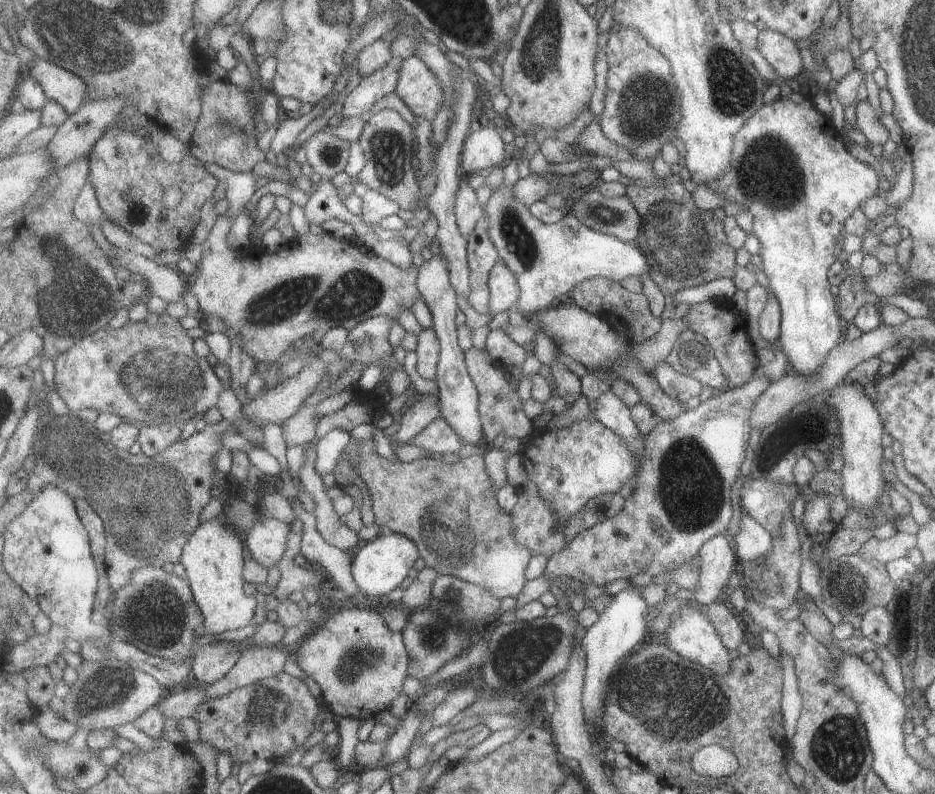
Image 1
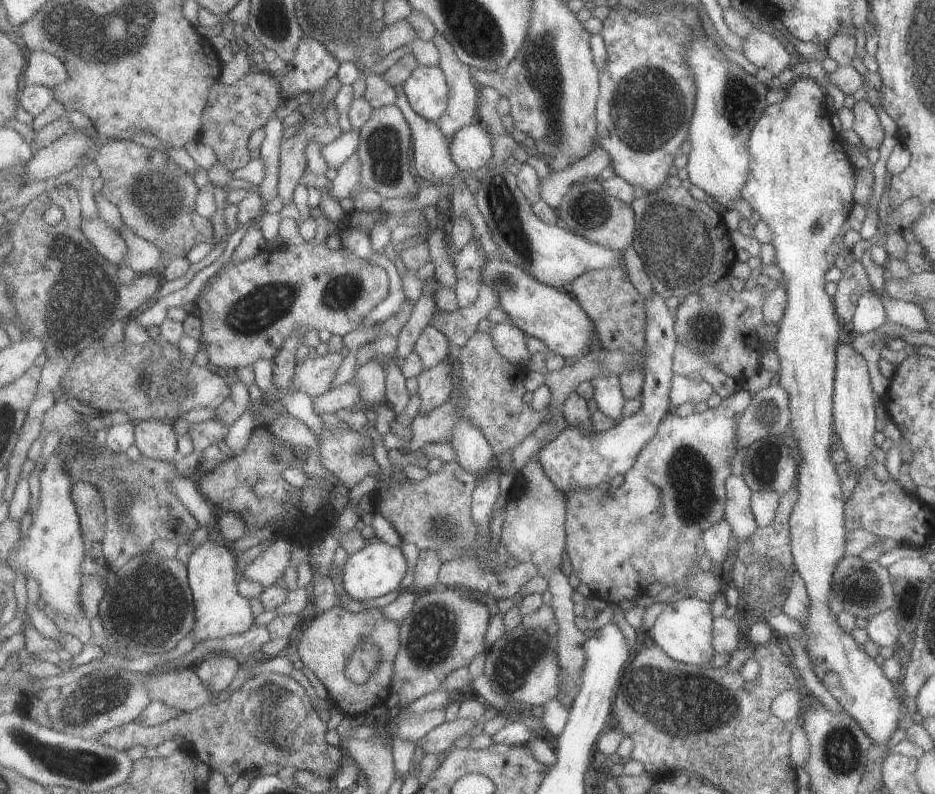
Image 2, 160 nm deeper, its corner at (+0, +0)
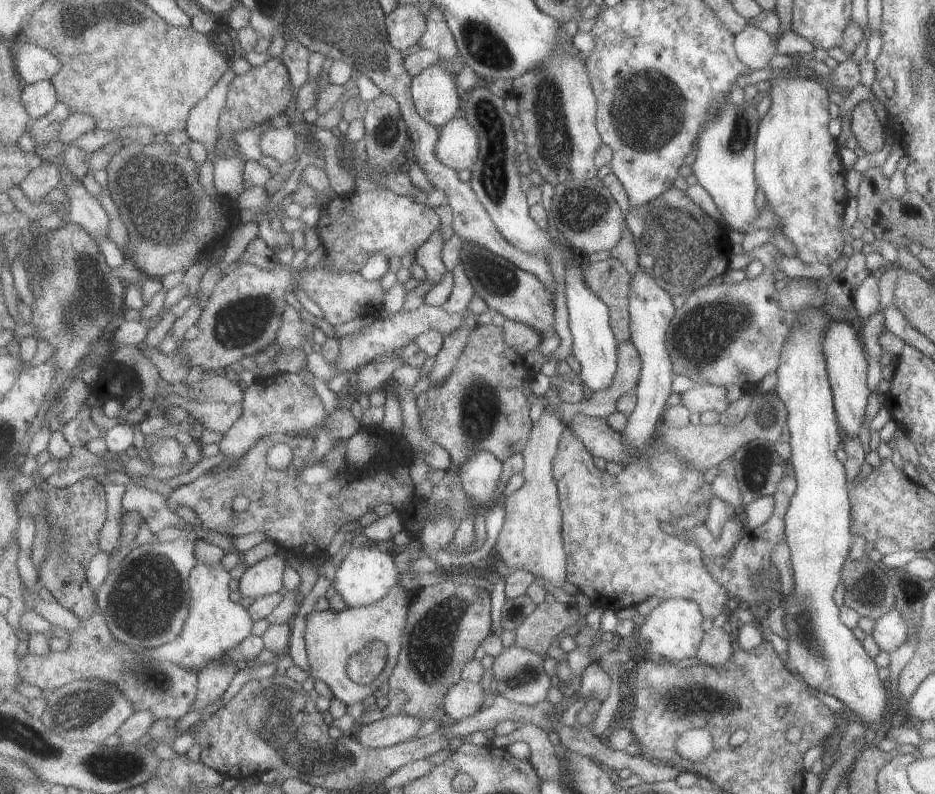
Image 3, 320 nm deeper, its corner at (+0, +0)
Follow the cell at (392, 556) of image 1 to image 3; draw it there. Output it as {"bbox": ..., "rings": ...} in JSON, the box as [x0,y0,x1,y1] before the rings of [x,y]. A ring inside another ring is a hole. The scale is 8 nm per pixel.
{"bbox":[333,546,399,607],"rings":[[[387,546],[351,548],[338,566],[333,579],[333,589],[342,597],[347,607],[364,607],[380,601],[398,582],[399,568],[394,551]]]}

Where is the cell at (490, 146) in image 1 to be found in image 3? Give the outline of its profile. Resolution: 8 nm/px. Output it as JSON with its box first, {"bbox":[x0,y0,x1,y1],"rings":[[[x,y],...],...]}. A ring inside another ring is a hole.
{"bbox":[436,113,480,171],"rings":[[[461,113],[440,128],[436,155],[440,161],[456,171],[475,166],[480,153],[480,136],[475,127]]]}

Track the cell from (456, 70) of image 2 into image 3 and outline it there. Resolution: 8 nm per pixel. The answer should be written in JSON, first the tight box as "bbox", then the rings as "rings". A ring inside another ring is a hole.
{"bbox":[403,2,459,60],"rings":[[[431,2],[430,9],[428,10],[428,24],[427,24],[427,32],[421,37],[421,40],[418,42],[417,48],[411,48],[411,50],[404,51],[403,53],[406,56],[409,56],[409,52],[415,52],[416,49],[431,49],[438,50],[441,53],[443,60],[453,60],[455,56],[459,56],[459,49],[449,26],[448,20],[446,19],[444,10],[437,4]]]}

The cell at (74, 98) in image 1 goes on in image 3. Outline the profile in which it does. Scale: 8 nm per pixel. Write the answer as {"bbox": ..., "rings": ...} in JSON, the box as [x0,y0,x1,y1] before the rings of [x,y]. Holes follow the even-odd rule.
{"bbox":[15,42,60,85],"rings":[[[23,42],[15,50],[16,69],[26,85],[52,79],[60,71],[59,58],[33,42]]]}

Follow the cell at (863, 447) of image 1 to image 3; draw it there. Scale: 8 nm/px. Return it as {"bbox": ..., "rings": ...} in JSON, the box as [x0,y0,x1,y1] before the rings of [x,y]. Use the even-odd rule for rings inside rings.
{"bbox":[822,318,869,437],"rings":[[[842,318],[833,319],[824,334],[822,350],[827,378],[835,403],[837,422],[840,429],[845,431],[846,437],[857,437],[869,390],[865,386],[865,354],[857,340],[858,328],[851,328],[851,325]]]}

